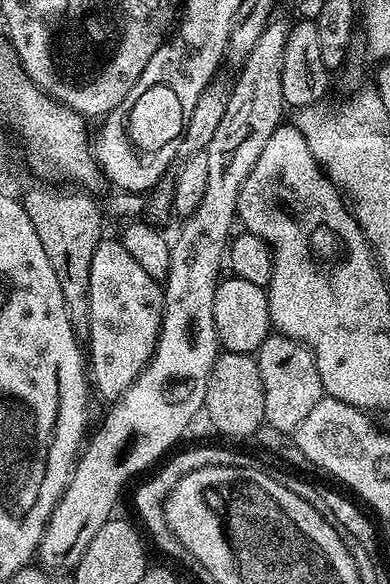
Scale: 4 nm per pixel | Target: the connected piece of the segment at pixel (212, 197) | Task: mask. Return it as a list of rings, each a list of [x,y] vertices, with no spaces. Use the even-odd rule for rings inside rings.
[[[269,22],[262,37],[258,37],[258,45],[254,45],[254,49],[250,49],[248,56],[239,64],[240,76],[237,77],[232,92],[229,90],[226,95],[226,113],[222,113],[222,121],[218,129],[214,129],[214,137],[210,137],[206,148],[207,180],[202,205],[198,205],[198,209],[194,209],[194,213],[183,220],[184,228],[181,229],[180,236],[171,240],[170,269],[168,276],[162,281],[164,312],[160,322],[160,336],[156,342],[156,354],[144,366],[143,373],[134,380],[130,389],[126,389],[126,393],[109,406],[112,408],[109,409],[104,424],[93,435],[88,448],[86,443],[79,452],[71,471],[71,479],[50,513],[40,538],[38,559],[41,559],[40,563],[45,568],[75,568],[86,545],[94,541],[94,533],[98,533],[98,529],[102,529],[102,525],[106,525],[106,521],[113,518],[115,511],[112,510],[120,499],[120,490],[123,489],[124,483],[130,482],[135,475],[143,476],[149,468],[159,464],[177,446],[175,443],[183,437],[184,430],[192,423],[192,418],[198,413],[201,414],[206,397],[206,385],[210,381],[210,369],[218,354],[214,325],[214,293],[216,284],[222,278],[220,267],[222,271],[229,245],[231,222],[238,218],[238,197],[250,169],[254,169],[254,161],[258,161],[258,156],[266,146],[266,141],[270,141],[277,127],[281,126],[280,114],[286,111],[282,97],[282,53],[286,47],[289,24],[276,22]]]

